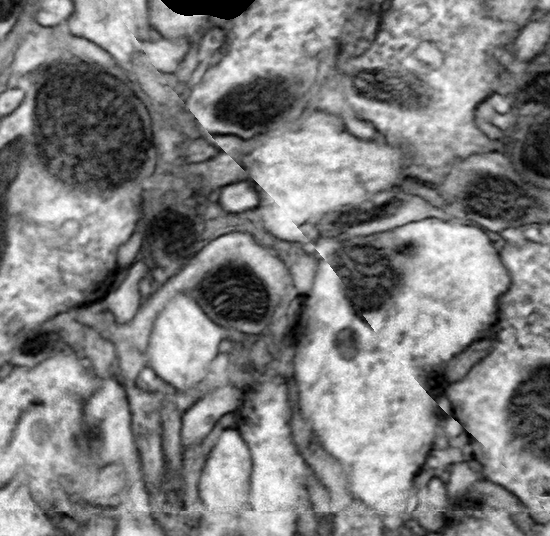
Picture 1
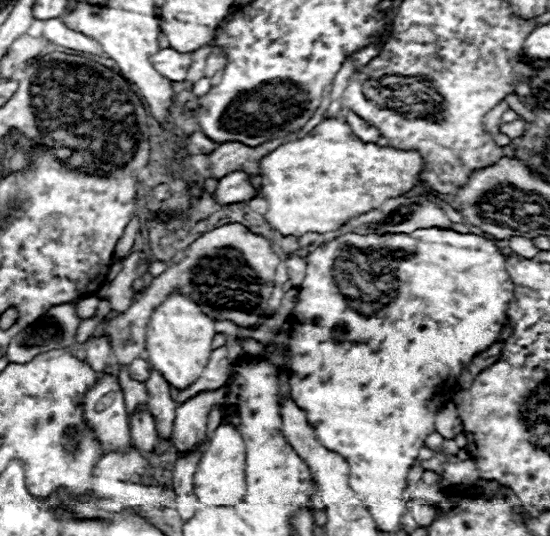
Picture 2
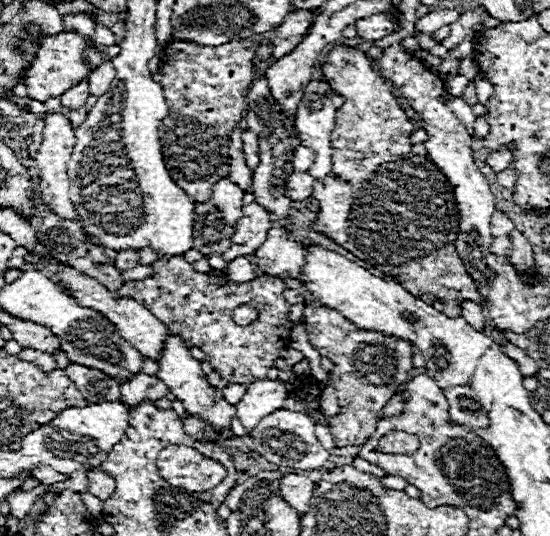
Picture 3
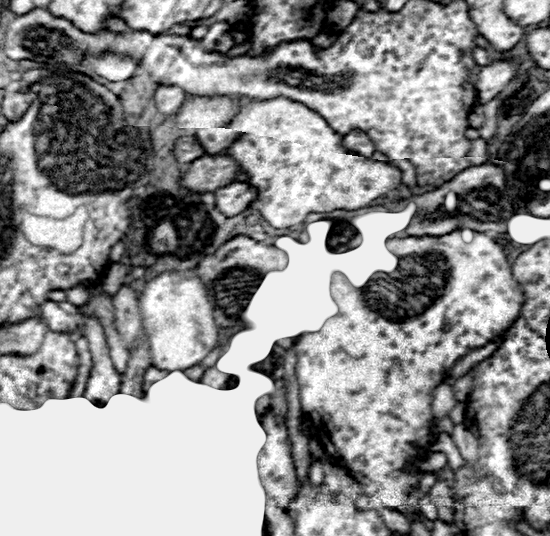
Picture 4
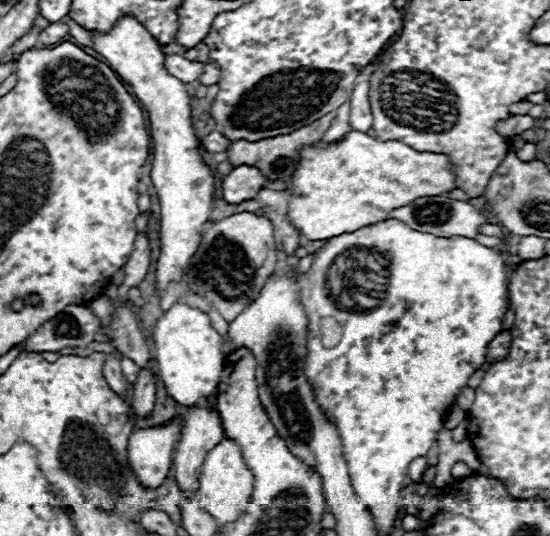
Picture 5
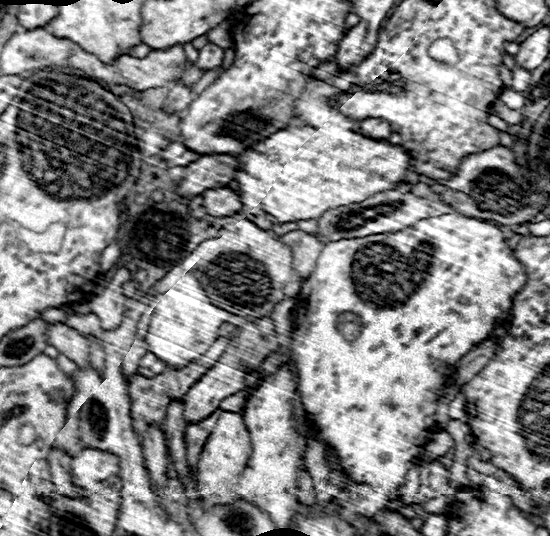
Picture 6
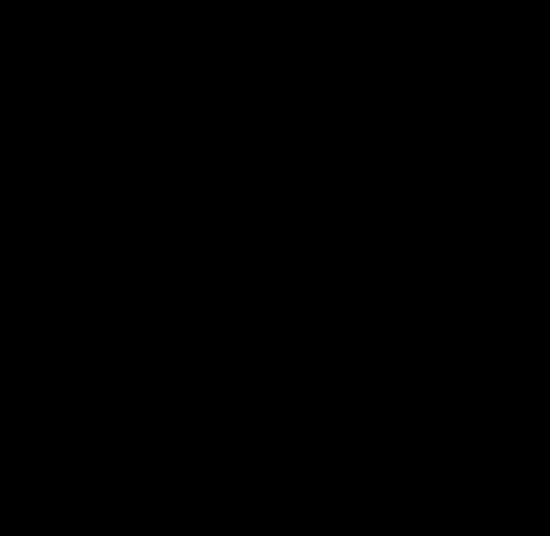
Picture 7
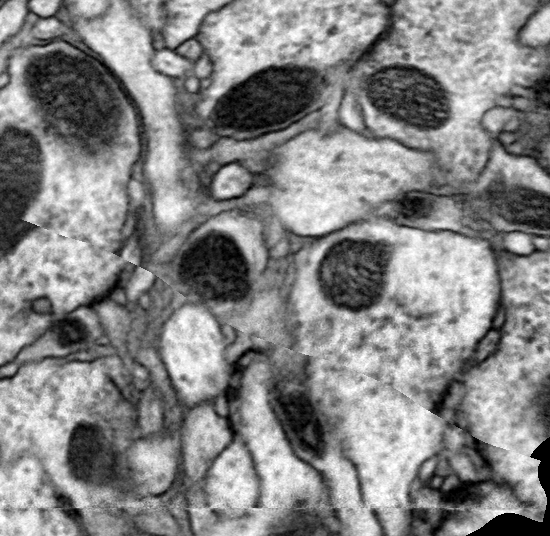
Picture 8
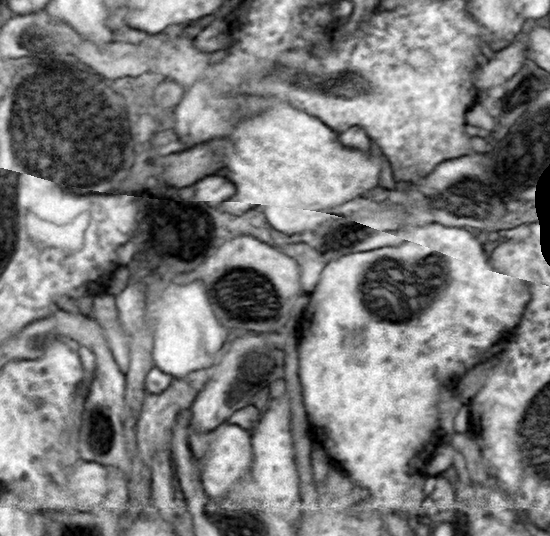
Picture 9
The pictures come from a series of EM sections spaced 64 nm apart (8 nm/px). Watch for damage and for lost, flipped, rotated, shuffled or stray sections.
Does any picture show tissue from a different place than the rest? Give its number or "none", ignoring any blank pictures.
3

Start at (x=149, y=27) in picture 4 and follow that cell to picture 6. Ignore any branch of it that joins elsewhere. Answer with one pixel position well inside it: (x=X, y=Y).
(x=205, y=1)

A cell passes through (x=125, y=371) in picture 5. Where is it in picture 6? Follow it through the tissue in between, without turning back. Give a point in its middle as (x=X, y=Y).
(x=150, y=367)

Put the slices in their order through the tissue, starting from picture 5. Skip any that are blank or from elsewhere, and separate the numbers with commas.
5, 8, 2, 1, 6, 9, 4

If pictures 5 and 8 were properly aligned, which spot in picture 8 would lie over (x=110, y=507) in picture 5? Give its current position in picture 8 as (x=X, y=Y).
(x=119, y=511)

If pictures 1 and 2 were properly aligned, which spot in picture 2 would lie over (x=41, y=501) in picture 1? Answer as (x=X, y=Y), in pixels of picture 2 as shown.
(x=35, y=494)

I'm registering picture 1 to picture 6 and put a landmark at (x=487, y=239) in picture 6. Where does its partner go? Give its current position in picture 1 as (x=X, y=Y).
(x=473, y=242)

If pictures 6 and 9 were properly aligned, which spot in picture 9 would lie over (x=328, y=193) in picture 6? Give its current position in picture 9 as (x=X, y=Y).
(x=306, y=199)

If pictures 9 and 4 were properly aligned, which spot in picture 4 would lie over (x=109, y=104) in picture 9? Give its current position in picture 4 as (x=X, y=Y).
(x=112, y=106)

